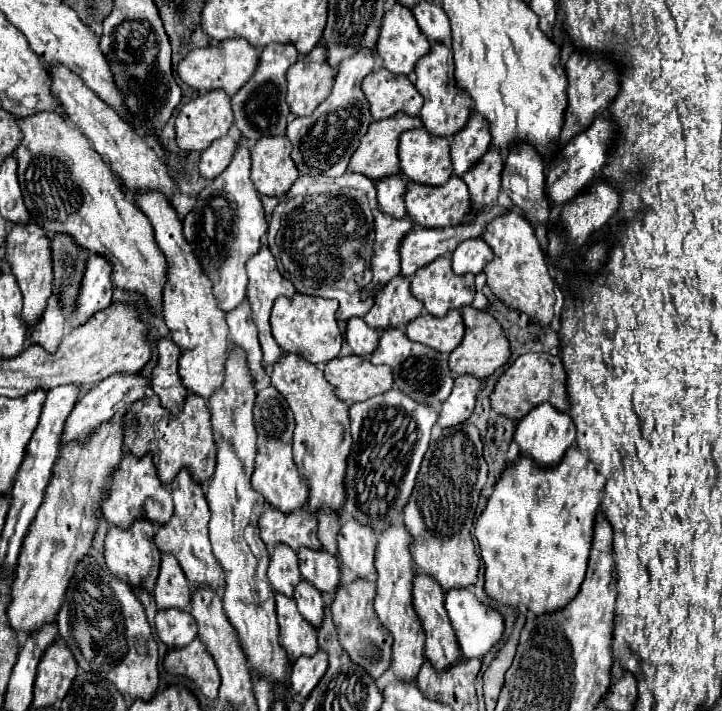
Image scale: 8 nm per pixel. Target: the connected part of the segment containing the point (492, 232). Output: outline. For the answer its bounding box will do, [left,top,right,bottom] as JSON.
[483,210,555,326]

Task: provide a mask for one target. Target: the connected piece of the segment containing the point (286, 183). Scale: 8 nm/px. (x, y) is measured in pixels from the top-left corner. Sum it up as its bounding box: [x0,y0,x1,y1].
[251,136,297,198]

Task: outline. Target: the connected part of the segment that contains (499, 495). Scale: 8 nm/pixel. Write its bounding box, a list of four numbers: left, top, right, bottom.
[475,446,605,614]

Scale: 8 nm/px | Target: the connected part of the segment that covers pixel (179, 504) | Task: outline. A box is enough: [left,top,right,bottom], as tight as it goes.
[155,468,225,590]

